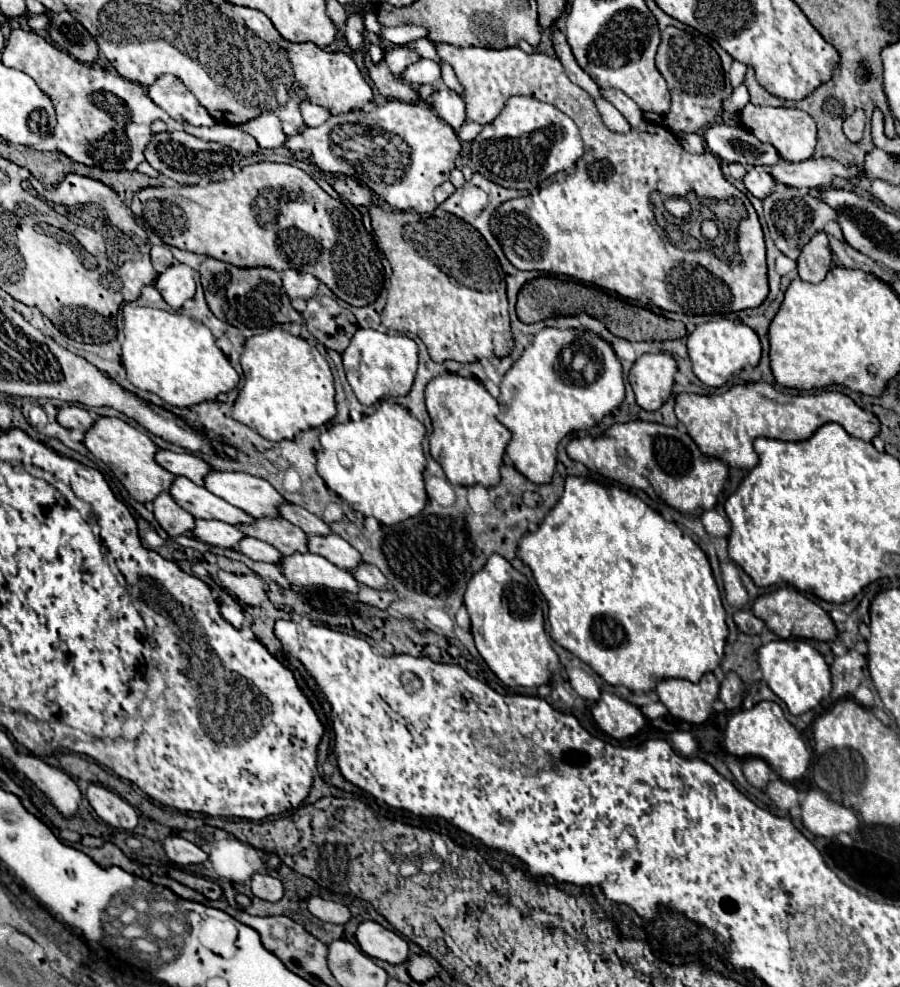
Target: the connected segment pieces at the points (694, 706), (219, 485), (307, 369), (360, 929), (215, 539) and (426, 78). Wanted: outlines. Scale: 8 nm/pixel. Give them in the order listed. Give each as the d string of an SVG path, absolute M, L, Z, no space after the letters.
M711 672L697 684L667 678L657 684L655 692L671 716L691 724L703 724L713 710L713 702L719 698L719 682Z
M211 472L203 478L203 486L253 518L279 518L277 506L285 504L269 482L243 472Z
M279 326L245 342L241 368L245 386L233 404L231 416L271 442L291 440L307 428L323 426L337 414L333 374L327 360L315 346L309 346L303 338L291 336Z
M361 922L355 930L355 940L361 952L371 958L379 958L389 964L403 964L407 960L407 940L377 922Z
M195 520L195 528L191 530L191 534L201 542L219 548L233 548L245 536L241 530L221 520Z
M421 58L417 64L411 64L403 74L403 80L411 82L411 84L437 84L441 80L441 70L439 64L427 58Z

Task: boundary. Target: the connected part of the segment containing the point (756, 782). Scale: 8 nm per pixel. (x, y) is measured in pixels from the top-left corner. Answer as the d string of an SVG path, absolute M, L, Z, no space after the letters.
M759 758L743 760L741 770L743 770L745 780L747 780L751 786L755 786L755 788L759 788L759 790L763 790L763 788L767 786L767 780L769 780L769 772L771 772L771 768L769 768L763 760L759 760Z

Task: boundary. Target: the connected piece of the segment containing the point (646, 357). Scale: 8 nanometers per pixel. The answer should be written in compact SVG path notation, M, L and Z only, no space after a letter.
M643 354L629 372L629 384L643 410L659 410L671 396L677 362L671 354Z

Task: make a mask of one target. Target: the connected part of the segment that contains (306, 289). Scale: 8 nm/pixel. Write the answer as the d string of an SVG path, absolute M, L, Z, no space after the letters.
M283 270L281 278L283 278L283 288L285 288L289 298L309 300L317 292L319 280L311 274L303 274L303 272L297 272L297 270Z

